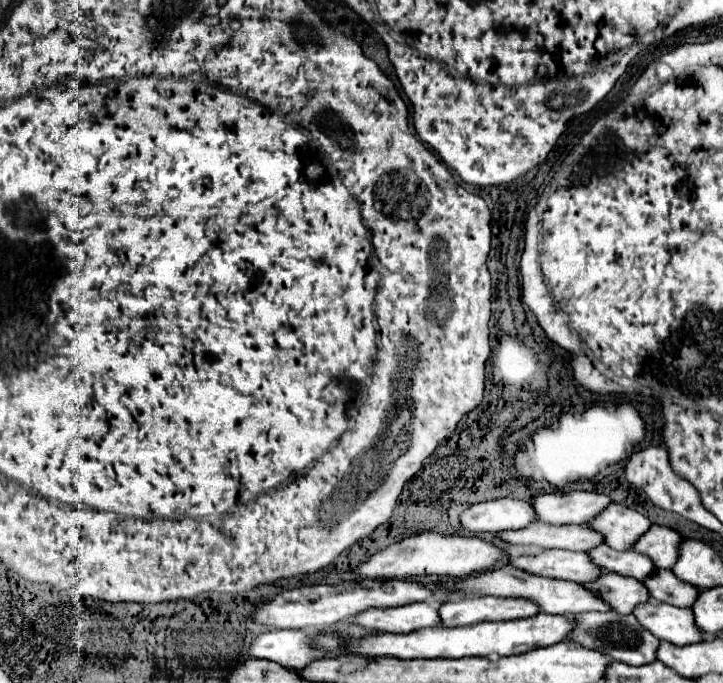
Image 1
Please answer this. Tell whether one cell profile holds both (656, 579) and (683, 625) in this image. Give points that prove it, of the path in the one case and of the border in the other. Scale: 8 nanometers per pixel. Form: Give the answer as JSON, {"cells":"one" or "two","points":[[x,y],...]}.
{"cells":"two","points":[[650,599],[655,599],[665,604],[672,604],[673,606],[677,606],[677,608],[690,608]]}

